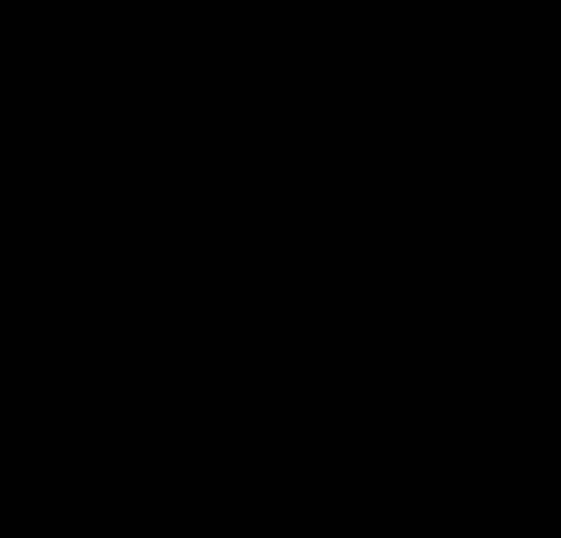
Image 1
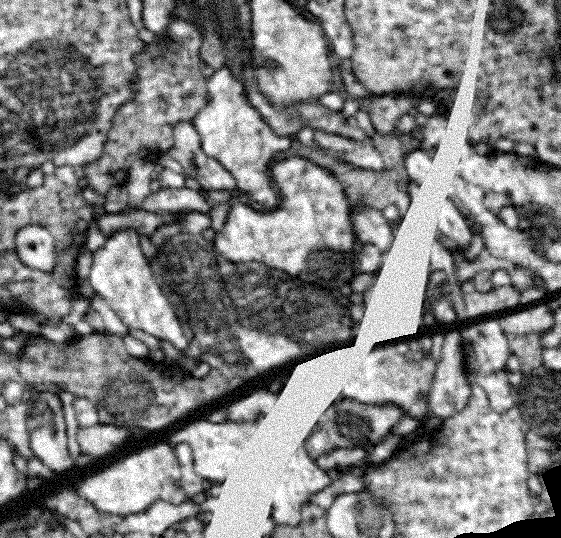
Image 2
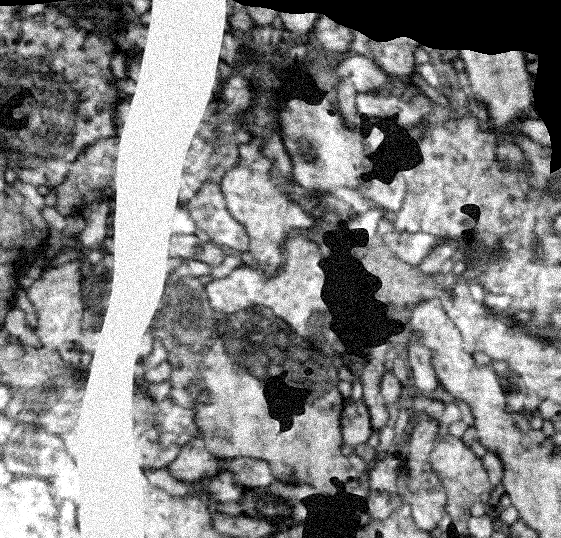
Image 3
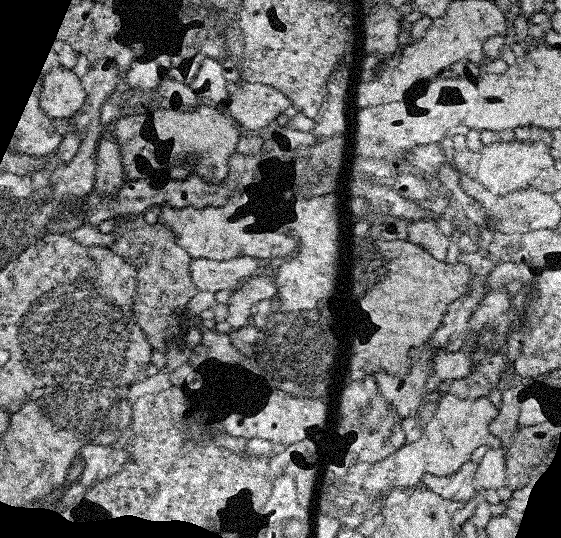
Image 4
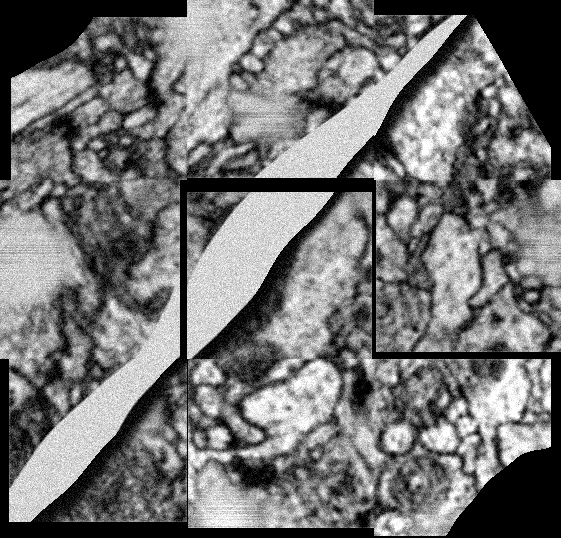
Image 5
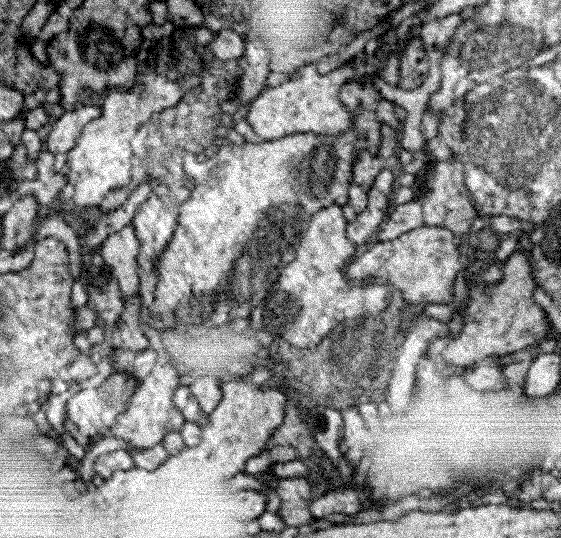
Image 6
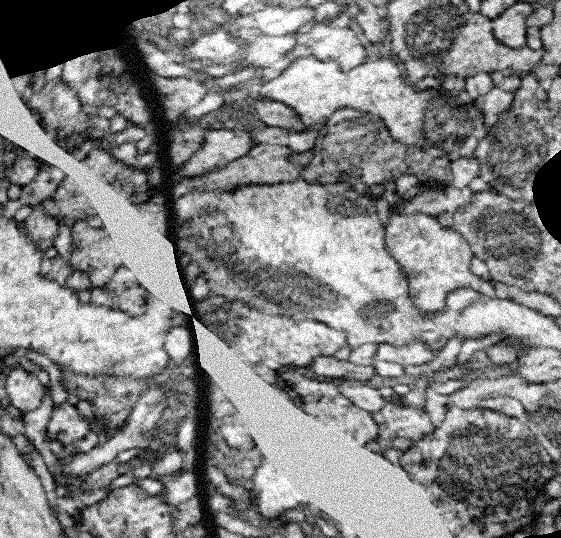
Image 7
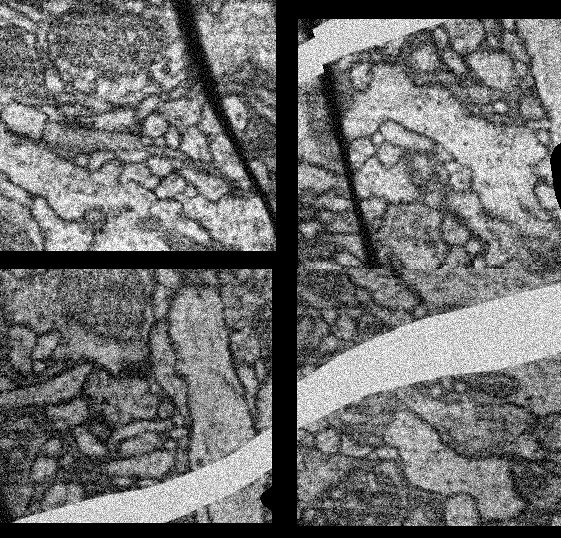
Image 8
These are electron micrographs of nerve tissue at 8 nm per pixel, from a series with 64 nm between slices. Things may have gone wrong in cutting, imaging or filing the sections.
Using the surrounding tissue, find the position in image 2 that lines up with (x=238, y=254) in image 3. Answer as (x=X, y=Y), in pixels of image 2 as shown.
(x=226, y=193)

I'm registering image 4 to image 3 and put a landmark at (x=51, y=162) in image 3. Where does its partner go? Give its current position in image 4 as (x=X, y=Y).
(x=130, y=350)

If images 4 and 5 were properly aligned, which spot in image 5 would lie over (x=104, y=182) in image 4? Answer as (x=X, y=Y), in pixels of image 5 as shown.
(x=37, y=383)

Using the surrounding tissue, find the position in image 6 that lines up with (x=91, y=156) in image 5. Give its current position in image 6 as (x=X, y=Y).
(x=353, y=449)

